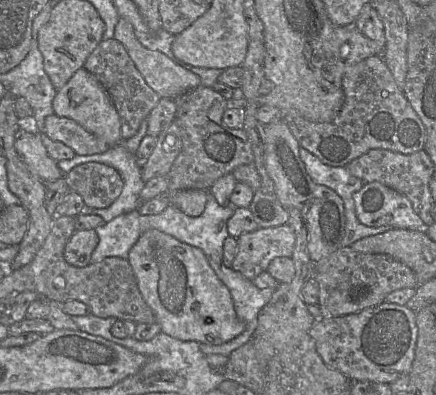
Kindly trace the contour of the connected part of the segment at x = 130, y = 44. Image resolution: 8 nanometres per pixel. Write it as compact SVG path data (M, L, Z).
M120 17L114 30L114 39L118 40L126 48L136 68L160 98L172 98L193 90L201 85L200 78L179 63L157 50L150 50L144 47L135 36L134 28L130 22Z

